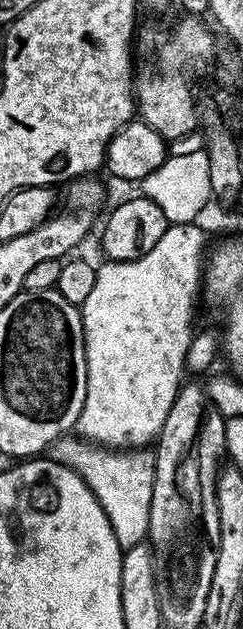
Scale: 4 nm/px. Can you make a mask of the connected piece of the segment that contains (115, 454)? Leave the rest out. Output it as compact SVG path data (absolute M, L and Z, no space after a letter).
M63 436L50 448L53 461L71 468L82 476L84 483L94 492L121 549L141 545L149 528L150 498L153 496L155 455L148 450L115 450L89 442L78 436Z

